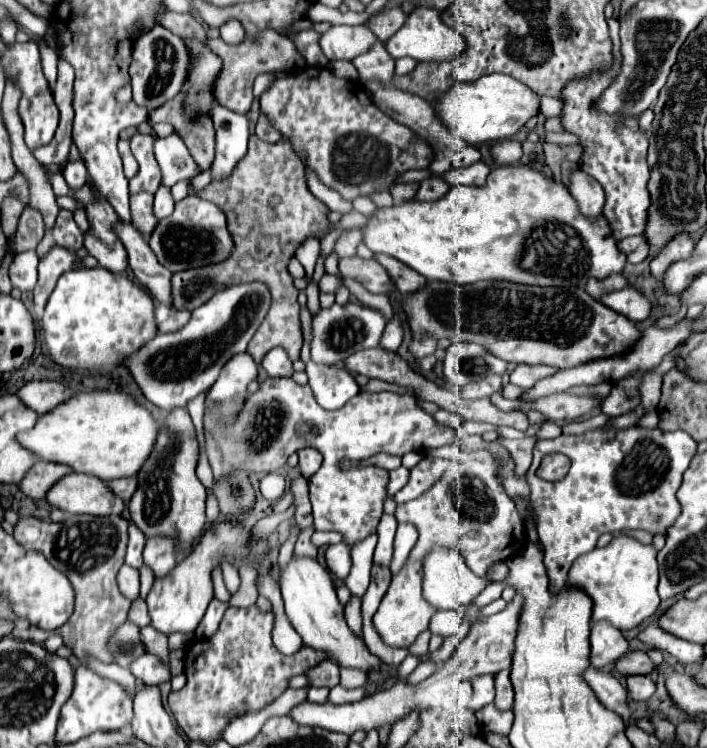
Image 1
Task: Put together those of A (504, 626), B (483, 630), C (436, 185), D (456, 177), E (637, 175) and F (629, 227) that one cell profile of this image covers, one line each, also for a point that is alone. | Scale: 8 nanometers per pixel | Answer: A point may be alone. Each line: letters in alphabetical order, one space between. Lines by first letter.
A B
C
D
E F

